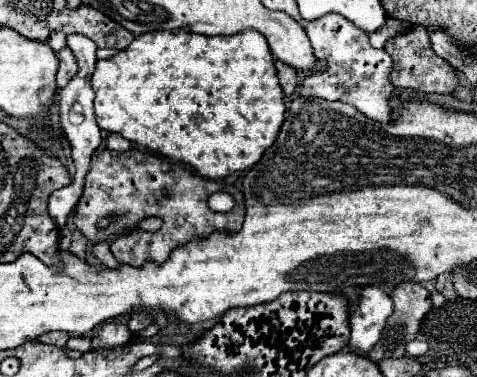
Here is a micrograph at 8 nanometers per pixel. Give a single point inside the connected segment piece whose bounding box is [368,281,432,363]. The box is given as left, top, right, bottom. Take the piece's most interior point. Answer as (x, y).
(411, 301)

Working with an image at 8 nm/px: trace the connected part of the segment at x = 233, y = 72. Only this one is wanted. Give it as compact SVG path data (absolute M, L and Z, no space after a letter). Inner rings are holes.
M186 29L144 33L130 47L96 61L92 87L96 91L96 121L102 131L118 133L140 147L188 163L208 179L224 179L234 171L252 167L276 141L286 111L274 57L266 39L254 29L232 37L196 35Z

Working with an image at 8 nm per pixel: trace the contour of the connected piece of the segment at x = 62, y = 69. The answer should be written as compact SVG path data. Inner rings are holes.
M64 47L60 53L58 53L58 59L60 59L60 67L58 67L58 87L64 87L74 75L76 75L76 71L78 71L78 67L76 67L76 59L74 59L74 53L68 49L68 47Z

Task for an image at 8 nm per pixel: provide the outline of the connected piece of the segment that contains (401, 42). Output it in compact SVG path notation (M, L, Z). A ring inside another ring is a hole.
M412 25L412 29L408 33L400 33L392 39L388 39L384 43L384 49L388 51L388 55L394 61L394 71L390 75L390 81L394 87L400 89L416 89L422 93L452 93L454 87L458 85L458 75L452 69L452 65L448 65L444 59L440 59L432 47L430 47L430 39L426 29L422 29L420 25Z

